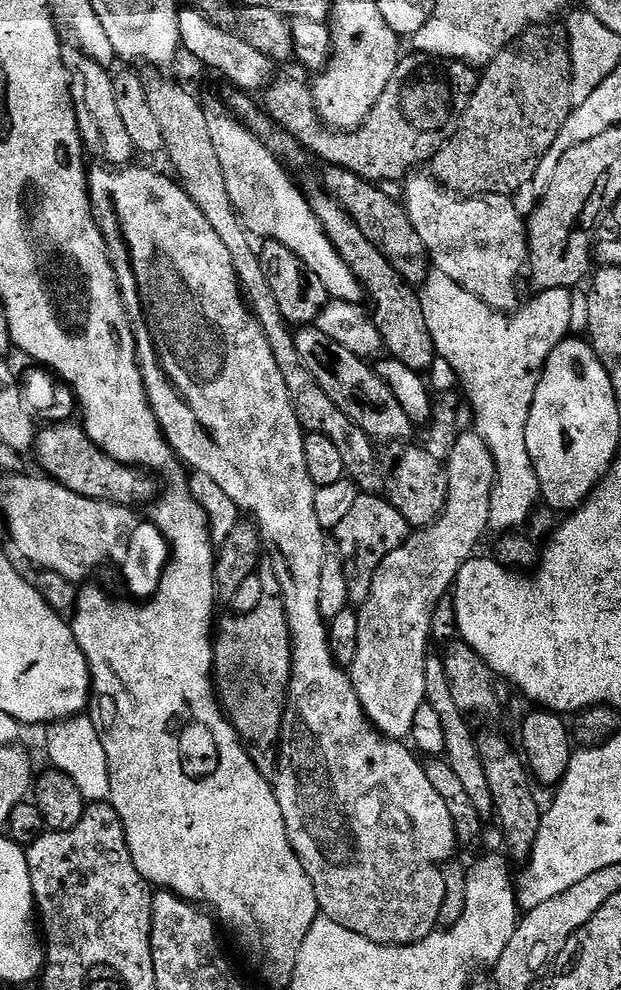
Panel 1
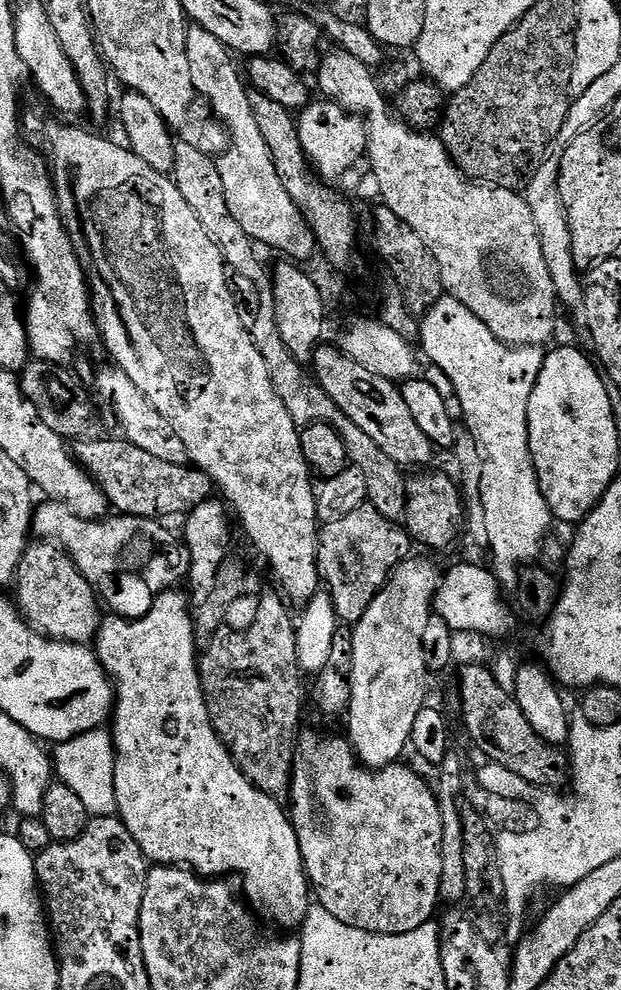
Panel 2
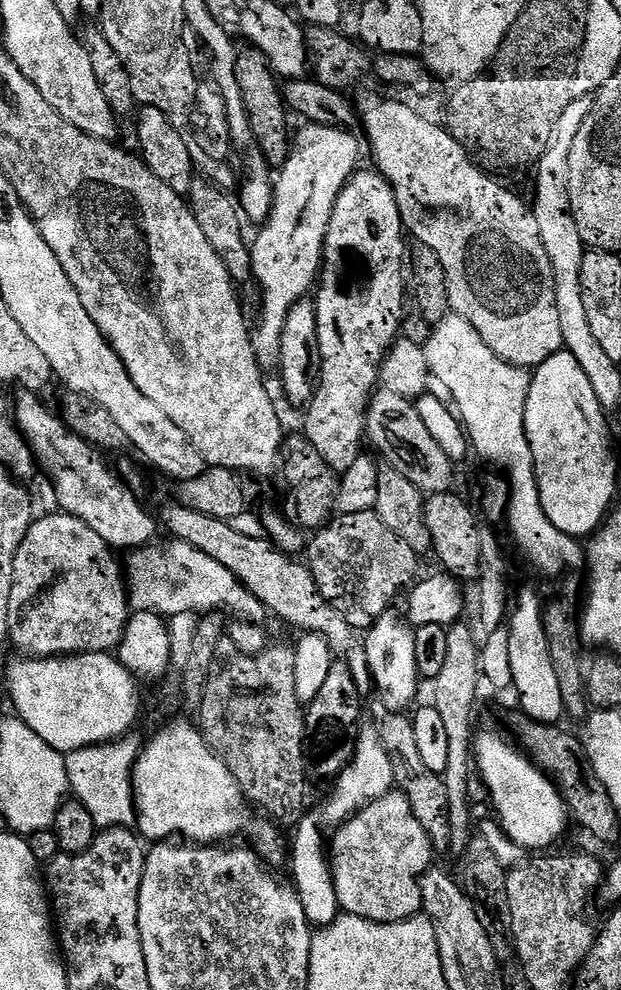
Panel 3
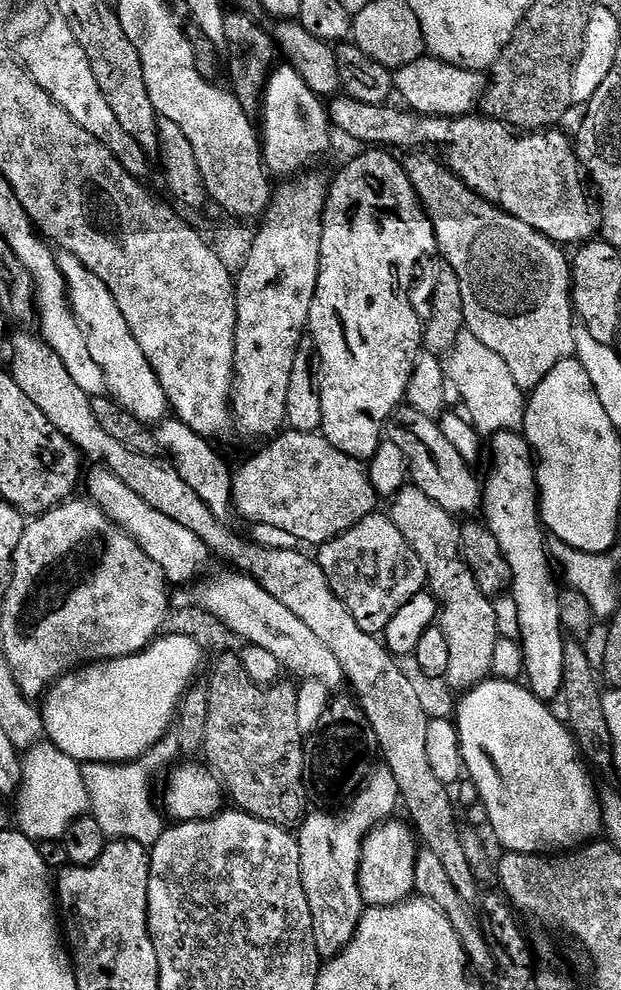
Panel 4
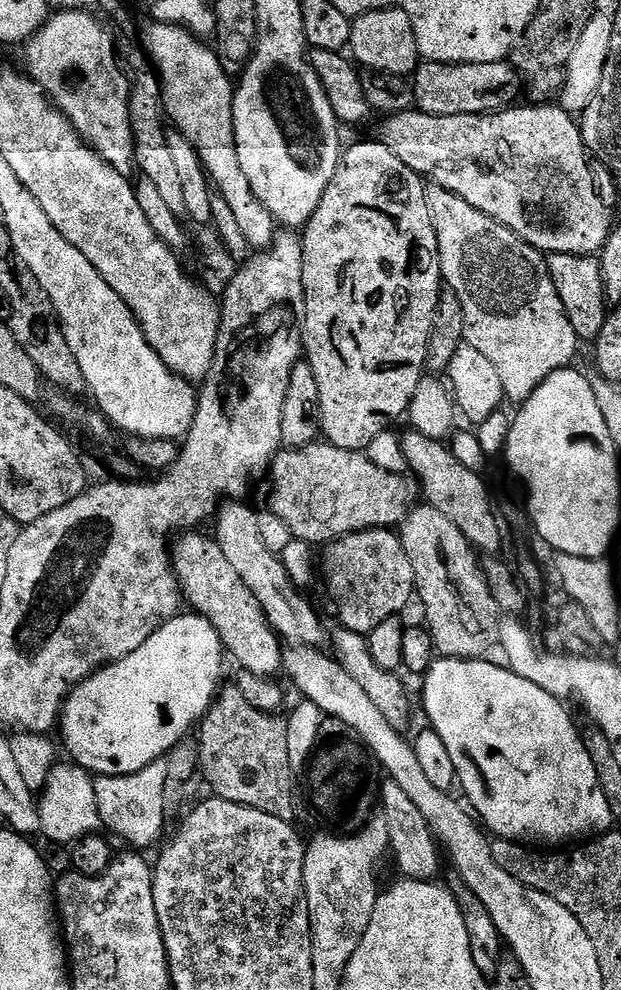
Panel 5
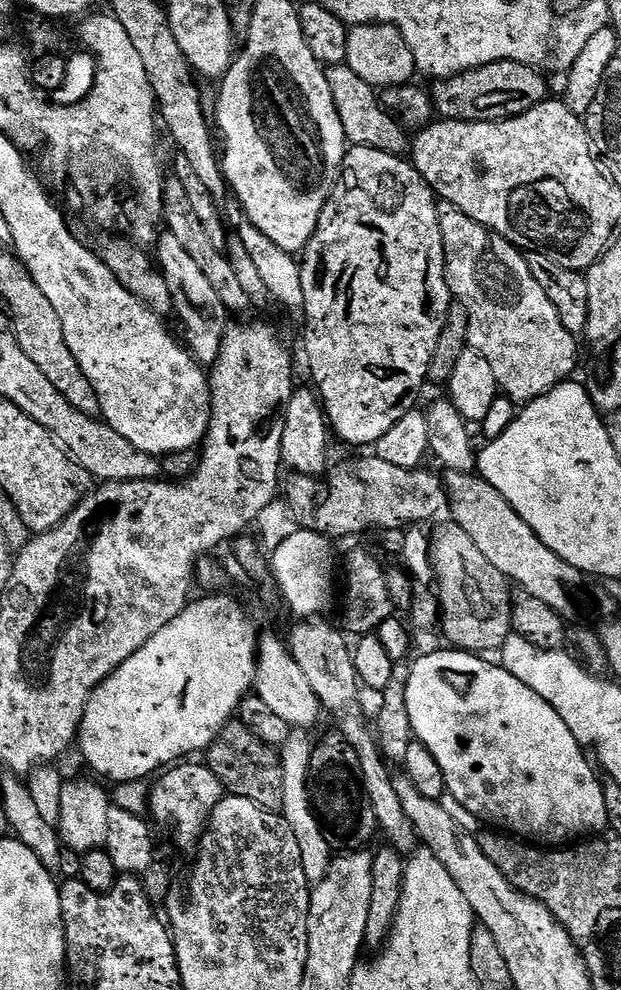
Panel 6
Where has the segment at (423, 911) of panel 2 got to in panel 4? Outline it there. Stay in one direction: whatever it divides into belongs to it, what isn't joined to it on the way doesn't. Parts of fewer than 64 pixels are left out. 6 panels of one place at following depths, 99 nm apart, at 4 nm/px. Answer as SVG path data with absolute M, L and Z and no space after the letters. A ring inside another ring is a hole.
M393 818L376 825L360 845L358 887L368 908L389 908L413 895L416 886L413 867L416 865L418 840L407 823L399 824L398 821Z

